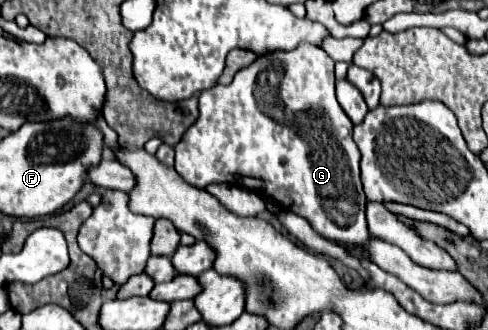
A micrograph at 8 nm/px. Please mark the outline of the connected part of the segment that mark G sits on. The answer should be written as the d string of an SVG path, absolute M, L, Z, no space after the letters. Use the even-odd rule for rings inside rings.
M305 42L305 44L299 44L295 50L285 50L285 52L283 50L275 50L275 52L269 54L269 58L267 58L267 54L259 56L257 62L253 62L251 66L239 70L231 84L227 84L227 86L217 84L217 86L201 92L201 96L199 96L199 112L201 114L199 114L197 122L185 132L183 140L175 146L175 170L181 174L181 178L185 182L189 182L191 186L197 186L197 188L207 188L209 184L227 182L227 184L235 184L235 186L263 190L265 196L269 196L271 200L275 200L283 208L289 208L291 212L303 216L317 234L337 242L341 248L345 248L353 256L363 254L363 248L365 248L365 244L367 244L371 234L367 230L367 220L365 220L367 198L365 198L365 192L363 192L363 186L361 186L361 178L359 178L359 158L361 158L361 154L359 154L357 144L351 138L353 122L347 118L347 114L343 114L343 108L339 106L339 102L335 98L335 62L333 62L333 58L325 50Z

